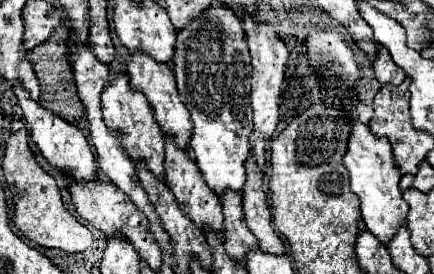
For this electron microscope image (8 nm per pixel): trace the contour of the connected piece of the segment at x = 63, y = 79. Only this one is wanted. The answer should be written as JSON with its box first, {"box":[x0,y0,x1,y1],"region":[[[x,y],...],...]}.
{"box":[26,36,84,124],"region":[[[50,36],[44,44],[32,48],[26,54],[26,60],[34,66],[34,72],[38,76],[40,82],[40,100],[42,106],[52,110],[52,114],[58,114],[60,118],[64,118],[70,124],[76,124],[84,112],[84,106],[78,98],[76,86],[74,86],[74,78],[72,78],[72,68],[68,62],[68,44],[60,38],[60,36]]]}

